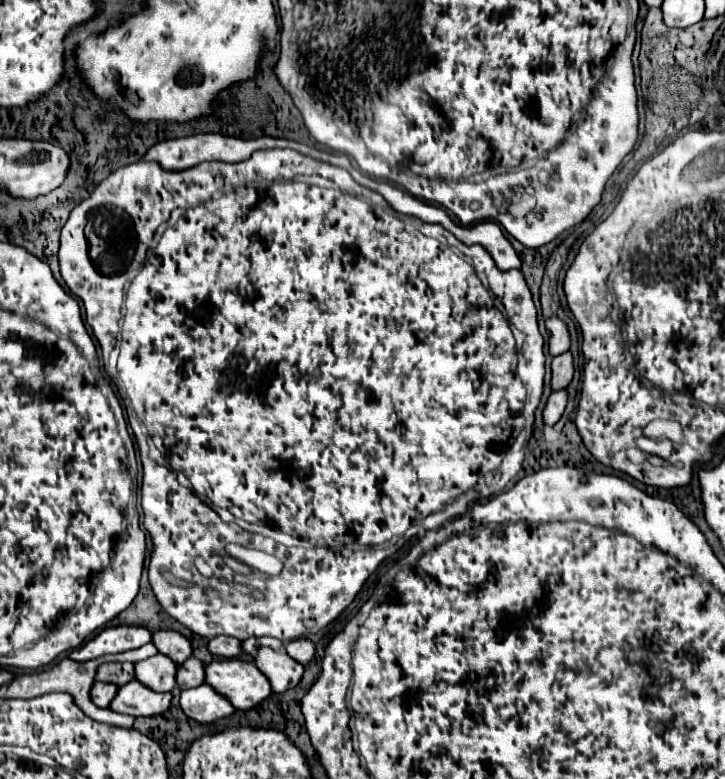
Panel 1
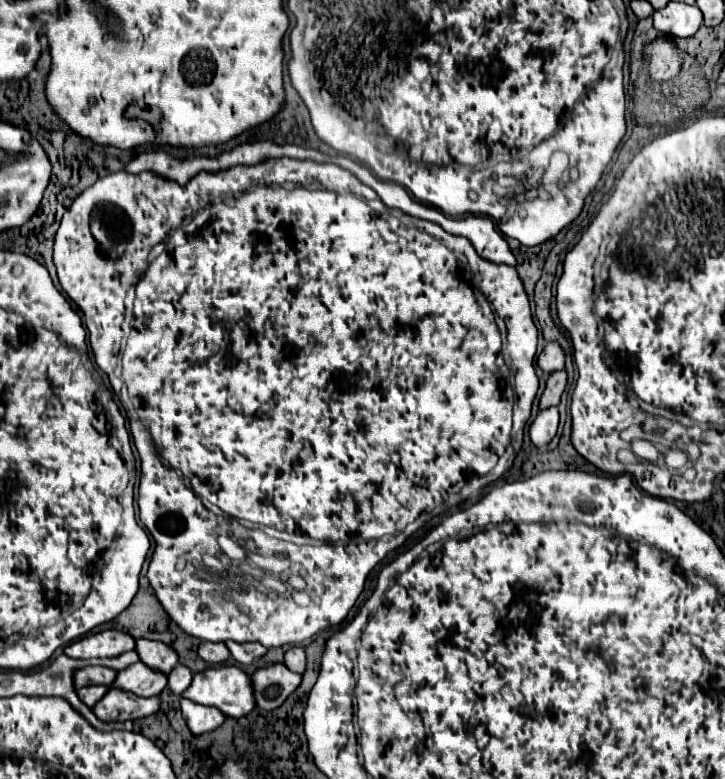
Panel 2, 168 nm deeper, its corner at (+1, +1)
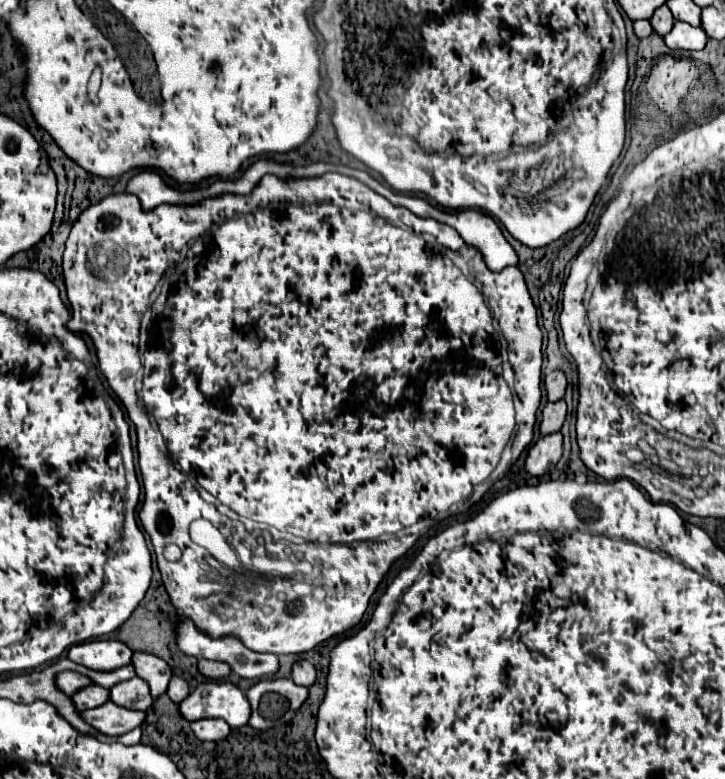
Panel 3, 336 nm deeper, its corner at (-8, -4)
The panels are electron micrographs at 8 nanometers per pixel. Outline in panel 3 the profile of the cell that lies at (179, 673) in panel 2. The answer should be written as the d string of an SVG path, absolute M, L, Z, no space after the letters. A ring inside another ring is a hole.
M174 676L174 678L170 680L170 686L168 686L168 696L170 696L176 704L180 704L188 694L190 694L190 686L188 686L188 682L186 682L184 678Z

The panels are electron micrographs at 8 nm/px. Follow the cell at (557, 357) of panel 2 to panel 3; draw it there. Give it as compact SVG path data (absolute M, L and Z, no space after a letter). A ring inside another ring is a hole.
M552 370L552 372L548 372L546 378L544 378L544 384L546 384L546 392L548 392L548 402L560 400L564 396L566 384L568 384L564 370Z

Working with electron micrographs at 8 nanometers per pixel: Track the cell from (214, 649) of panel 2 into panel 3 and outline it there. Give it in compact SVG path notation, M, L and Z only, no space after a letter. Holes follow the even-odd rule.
M198 660L198 668L204 676L208 678L214 678L214 680L220 680L220 678L228 678L230 676L230 666L226 666L226 662L214 662L214 660Z

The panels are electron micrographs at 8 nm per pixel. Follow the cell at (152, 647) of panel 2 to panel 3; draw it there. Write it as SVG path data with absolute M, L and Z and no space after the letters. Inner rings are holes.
M134 652L132 664L136 668L136 674L150 684L150 692L154 694L154 698L166 692L166 686L172 678L172 670L170 666L166 666L166 662L162 662L162 658L154 658L152 654Z

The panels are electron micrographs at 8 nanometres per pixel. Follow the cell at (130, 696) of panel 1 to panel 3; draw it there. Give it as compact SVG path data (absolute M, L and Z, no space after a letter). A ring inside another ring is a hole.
M106 702L98 708L84 710L82 716L96 730L110 734L110 736L122 736L146 720L146 712L126 710L124 706L114 706L114 702Z

